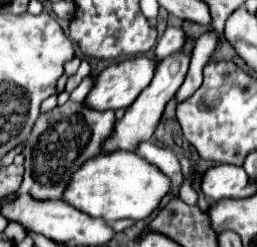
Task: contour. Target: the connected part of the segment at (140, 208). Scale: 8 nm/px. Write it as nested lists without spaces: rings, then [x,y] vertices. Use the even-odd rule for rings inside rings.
[[[116,150],[116,152],[102,152],[86,160],[86,164],[82,164],[78,172],[74,172],[70,184],[62,194],[62,200],[72,204],[76,210],[84,214],[102,218],[110,224],[120,218],[144,220],[146,216],[152,214],[152,210],[158,208],[160,200],[168,194],[168,190],[170,190],[170,178],[164,176],[156,166],[148,164],[134,152]]]

